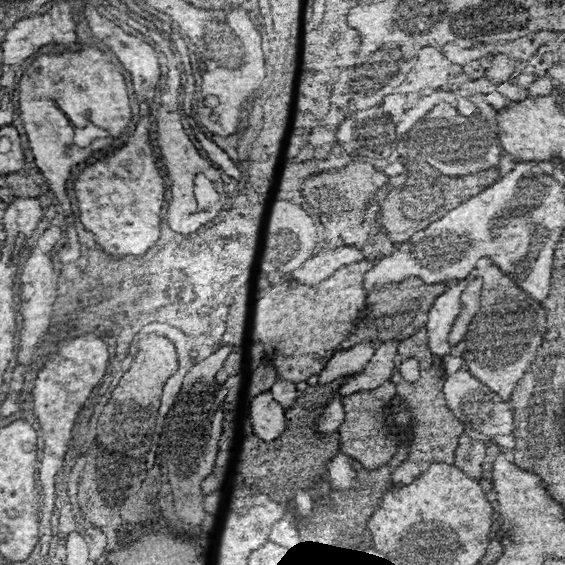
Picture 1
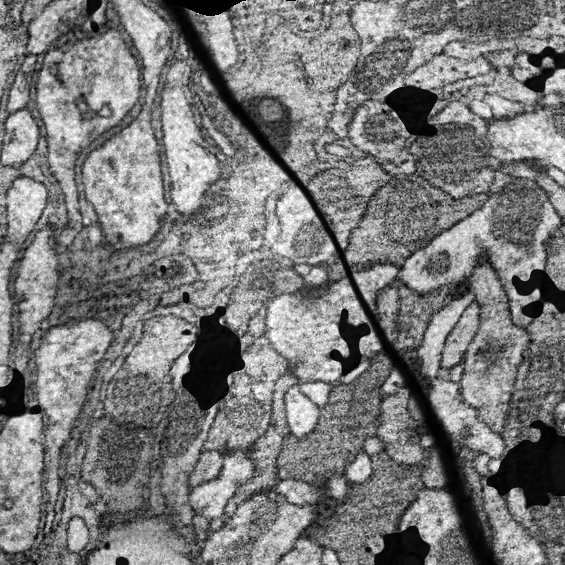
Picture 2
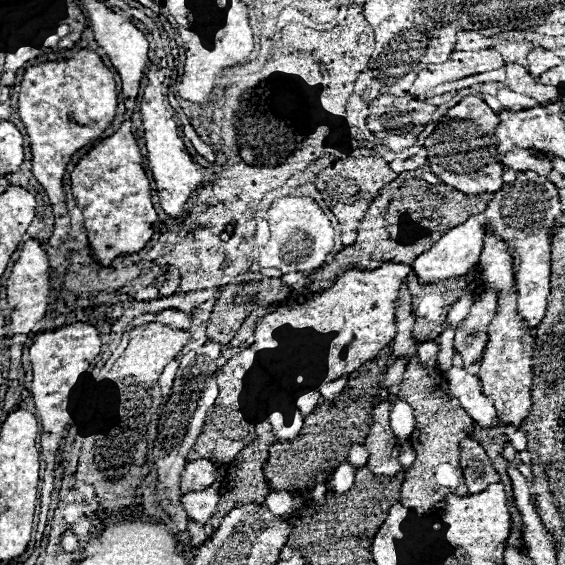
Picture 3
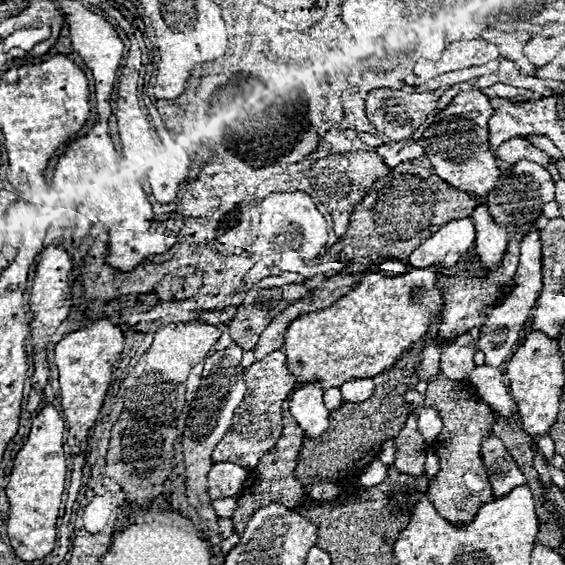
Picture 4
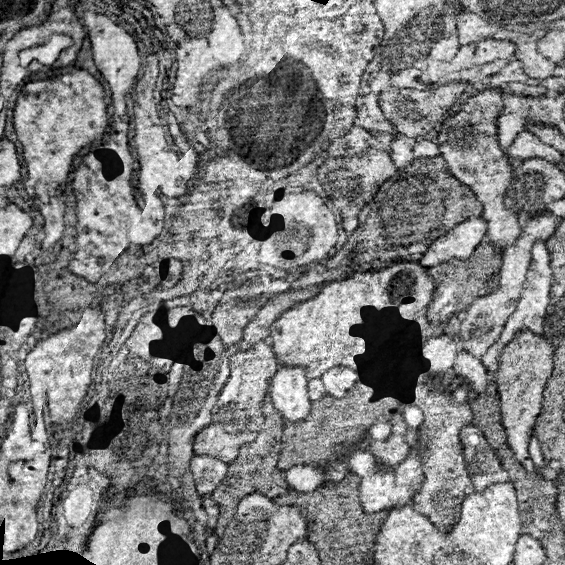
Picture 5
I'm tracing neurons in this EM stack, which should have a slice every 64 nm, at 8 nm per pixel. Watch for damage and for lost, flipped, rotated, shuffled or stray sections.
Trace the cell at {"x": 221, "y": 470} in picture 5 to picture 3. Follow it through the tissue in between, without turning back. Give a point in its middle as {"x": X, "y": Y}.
{"x": 199, "y": 475}

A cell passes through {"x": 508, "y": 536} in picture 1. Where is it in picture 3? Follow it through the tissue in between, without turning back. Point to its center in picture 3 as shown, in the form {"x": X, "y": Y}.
{"x": 541, "y": 545}

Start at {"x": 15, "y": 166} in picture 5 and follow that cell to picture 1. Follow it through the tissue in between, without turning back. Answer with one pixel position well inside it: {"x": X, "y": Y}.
{"x": 7, "y": 159}

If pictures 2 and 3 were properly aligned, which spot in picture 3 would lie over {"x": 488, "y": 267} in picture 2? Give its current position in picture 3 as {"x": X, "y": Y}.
{"x": 498, "y": 261}

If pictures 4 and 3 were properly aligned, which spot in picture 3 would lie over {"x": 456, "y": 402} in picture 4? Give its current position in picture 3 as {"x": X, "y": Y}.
{"x": 431, "y": 402}

